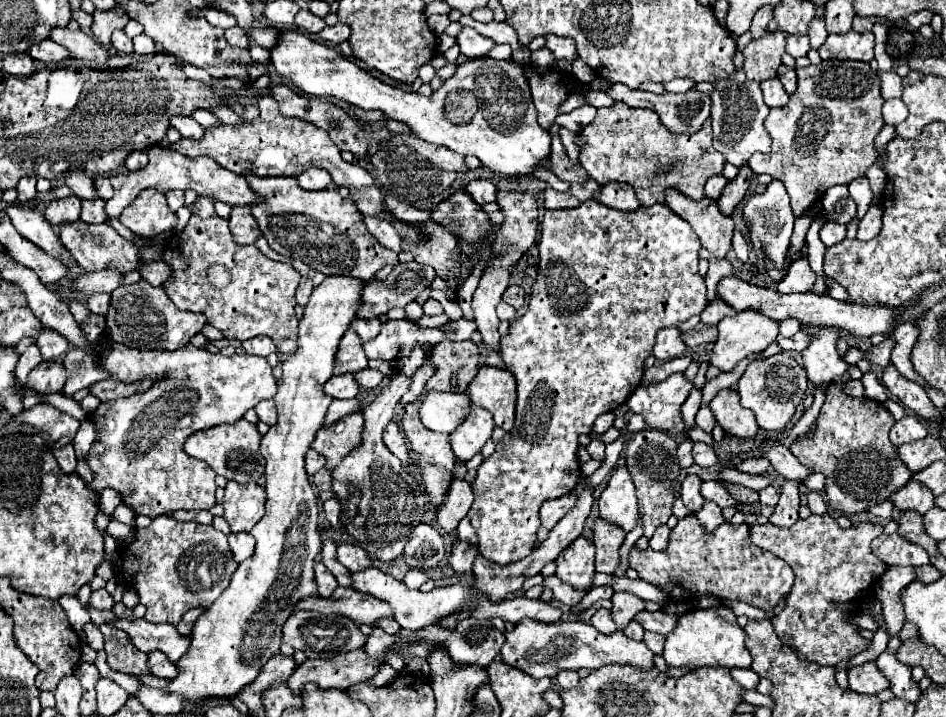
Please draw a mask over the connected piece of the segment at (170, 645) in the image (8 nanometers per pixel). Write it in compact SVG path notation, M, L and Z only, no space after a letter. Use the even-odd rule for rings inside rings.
M84 605L90 613L90 621L92 625L102 625L102 623L112 623L114 627L122 629L130 641L144 653L156 651L160 649L162 653L166 653L170 657L172 663L176 663L190 647L190 637L182 637L174 625L170 623L150 623L146 619L138 619L134 617L132 611L126 609L126 613L122 613L120 617L114 611L106 611L106 613L98 613L92 605Z

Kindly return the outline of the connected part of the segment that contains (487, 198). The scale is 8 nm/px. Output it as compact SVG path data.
M474 179L464 189L466 189L466 193L470 193L470 197L478 205L492 203L496 199L496 185L492 185L492 181L488 181L488 179Z

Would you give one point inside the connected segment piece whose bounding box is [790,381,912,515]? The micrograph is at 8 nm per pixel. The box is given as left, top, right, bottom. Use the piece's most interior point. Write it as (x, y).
(850, 446)

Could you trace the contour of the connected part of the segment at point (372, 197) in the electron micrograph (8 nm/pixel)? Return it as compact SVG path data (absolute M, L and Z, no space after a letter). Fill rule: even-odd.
M270 95L258 97L258 109L260 109L260 115L248 123L238 123L238 125L222 125L220 123L216 127L204 129L204 137L200 141L182 137L178 143L162 143L162 147L174 149L186 157L196 157L196 155L212 157L222 167L226 167L234 173L240 173L240 175L254 173L256 177L298 177L308 167L326 169L338 187L344 185L350 189L350 197L354 199L354 203L358 205L358 209L364 215L388 219L404 239L410 239L410 241L422 239L418 229L404 225L404 223L396 221L390 213L386 213L384 201L382 201L382 189L376 187L374 179L370 177L370 173L366 169L346 163L340 157L340 149L332 143L330 135L324 129L318 129L316 125L302 121L302 119L282 117L278 111L276 99Z

